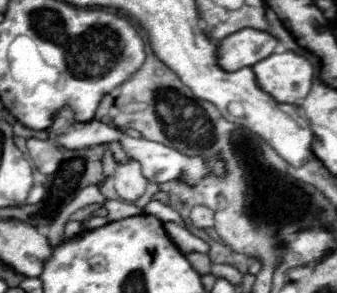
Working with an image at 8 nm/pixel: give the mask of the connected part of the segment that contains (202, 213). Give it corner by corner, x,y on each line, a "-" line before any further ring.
195,206
191,210
191,222
195,228
199,230
205,230
205,228
211,228
213,226
213,212
205,206

